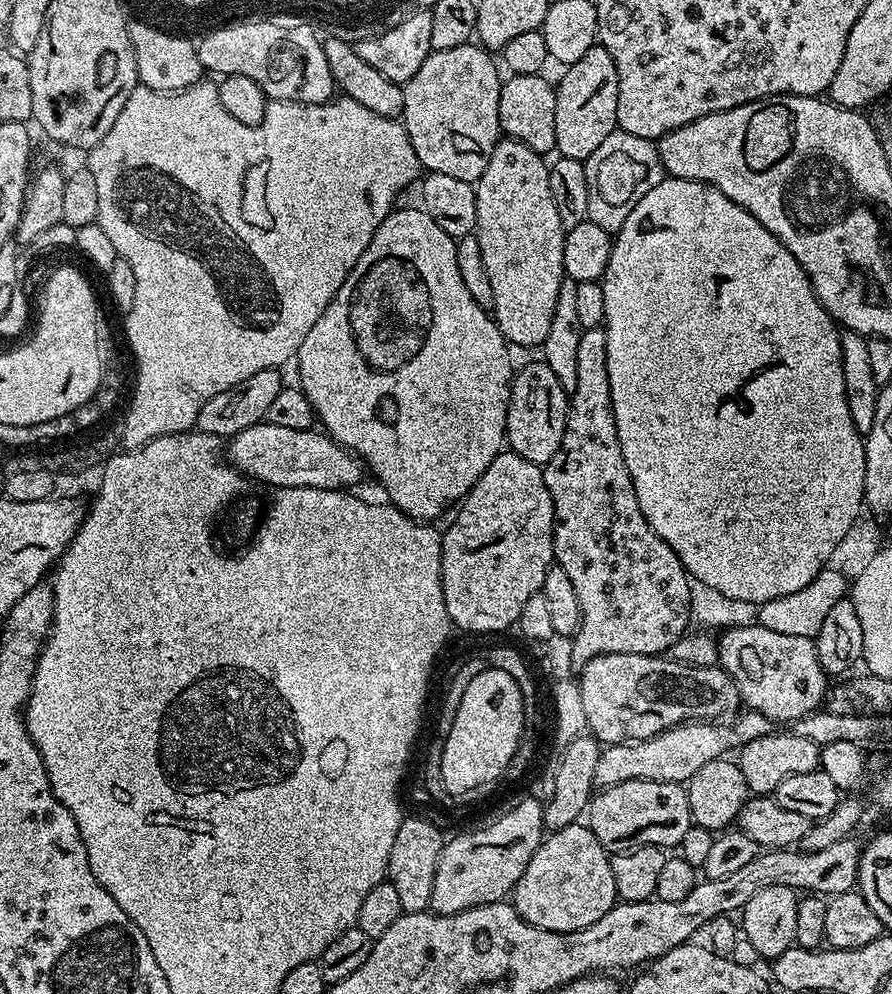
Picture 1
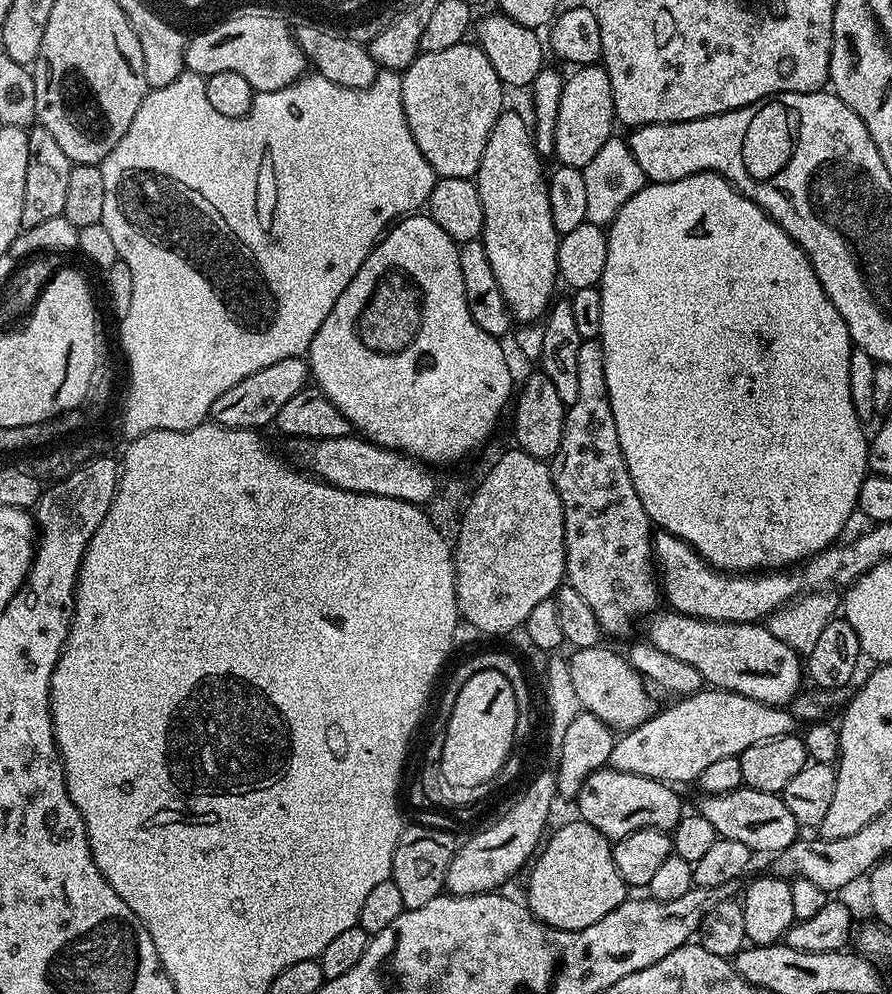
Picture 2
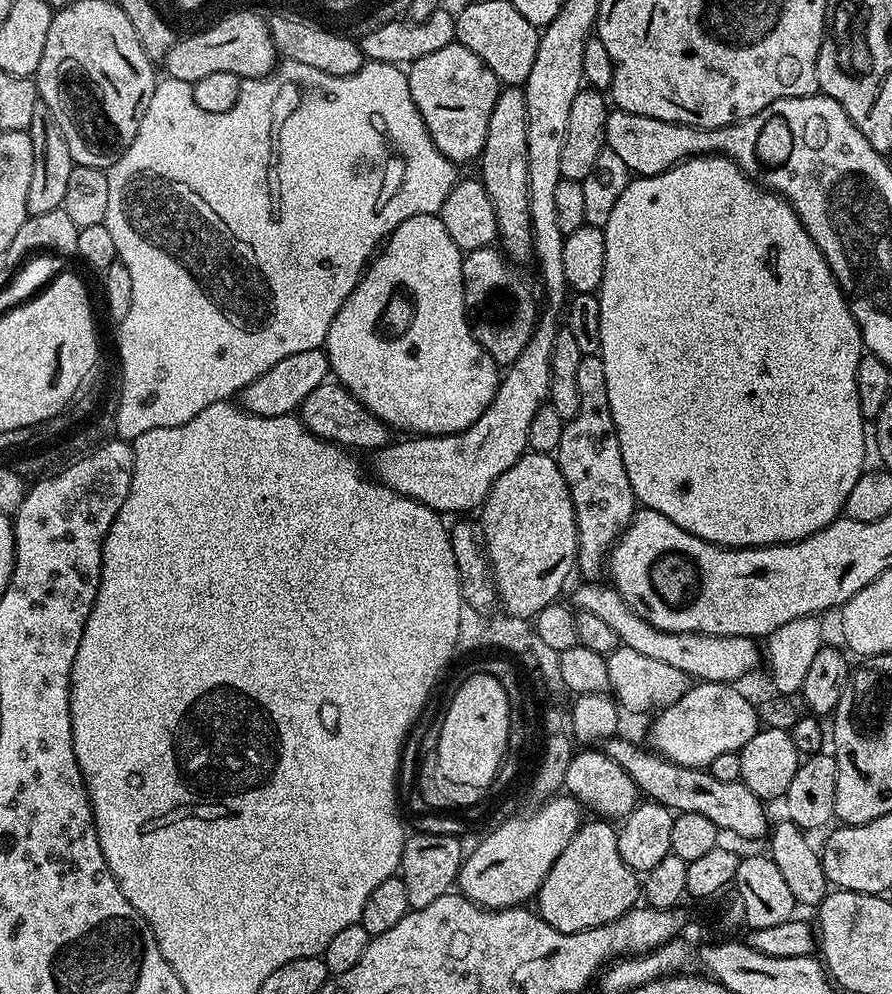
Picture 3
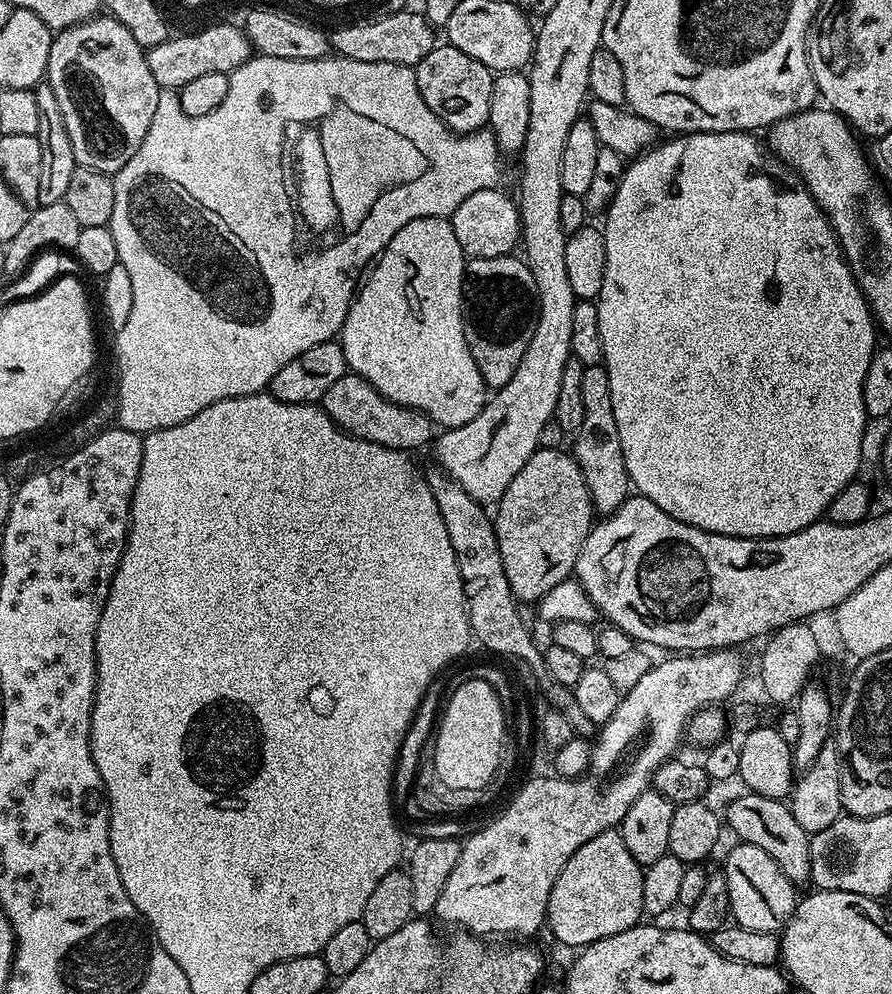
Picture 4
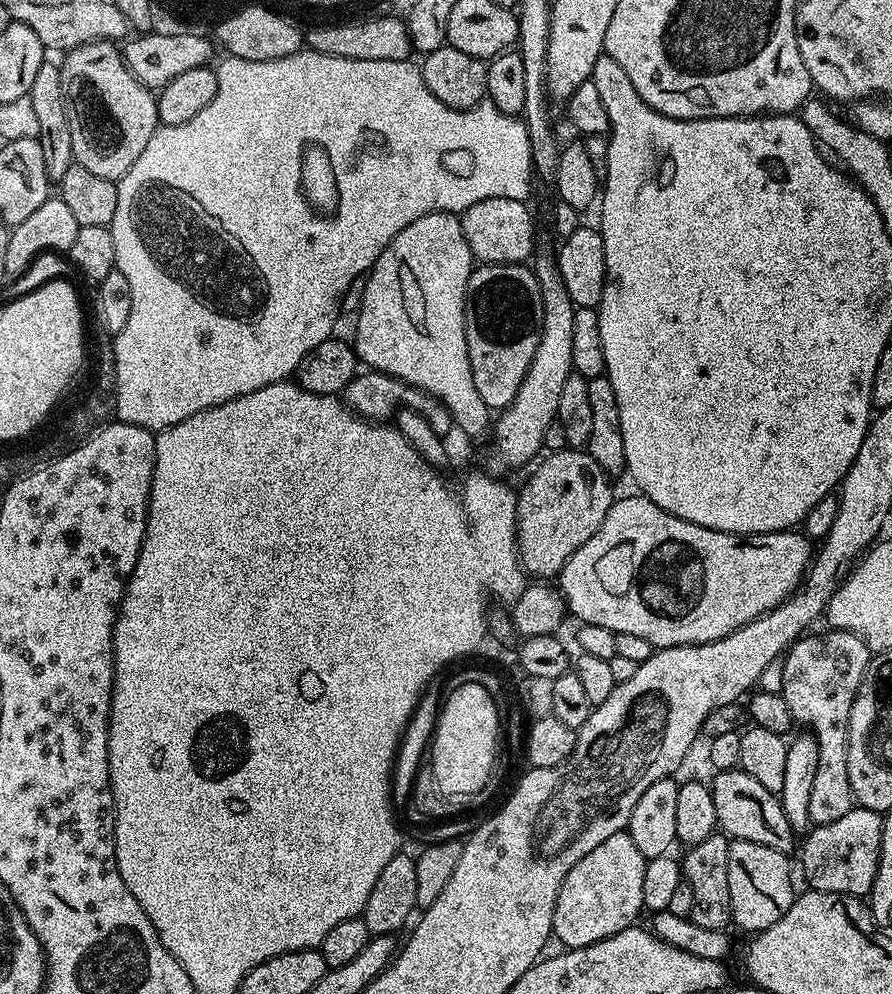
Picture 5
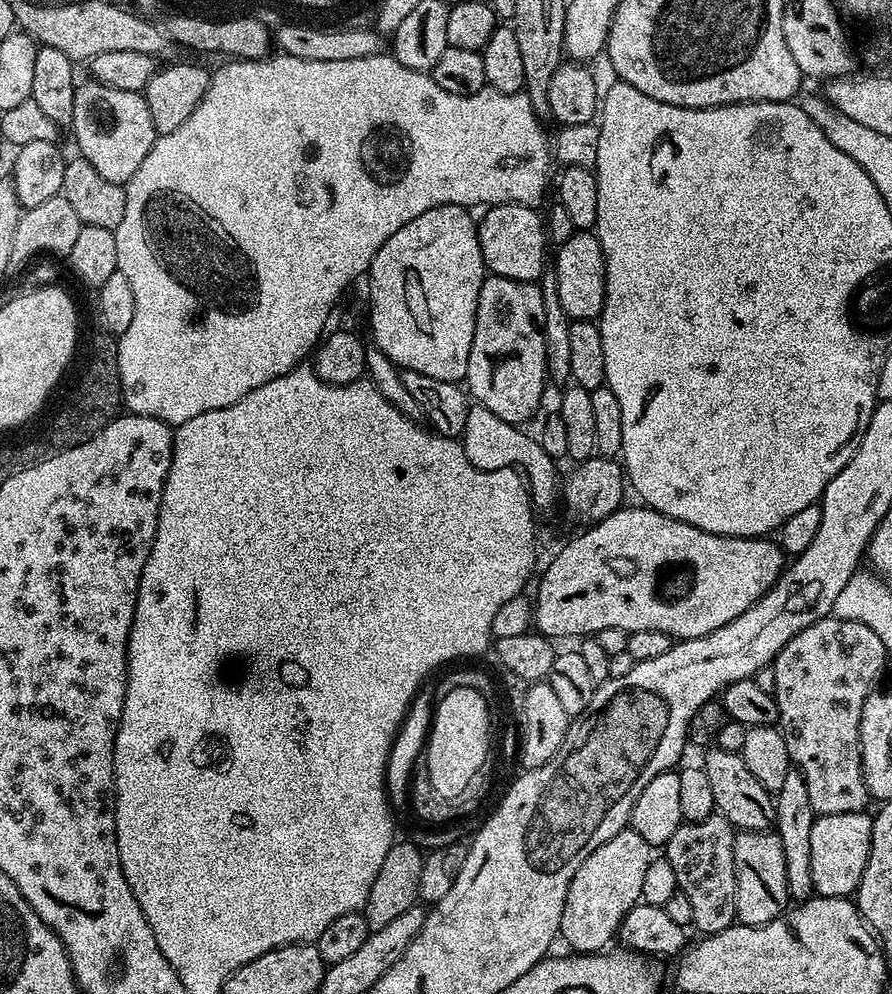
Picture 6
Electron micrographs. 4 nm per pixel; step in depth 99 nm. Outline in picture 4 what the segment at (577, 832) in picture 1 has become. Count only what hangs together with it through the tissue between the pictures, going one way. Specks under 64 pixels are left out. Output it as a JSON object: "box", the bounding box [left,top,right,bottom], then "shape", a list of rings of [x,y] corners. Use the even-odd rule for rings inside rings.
{"box":[546,828,645,950],"shape":[[[608,828],[602,834],[598,834],[594,838],[590,838],[590,842],[586,842],[586,846],[578,846],[578,850],[574,850],[574,854],[570,854],[570,862],[566,862],[566,866],[562,866],[562,874],[558,874],[558,882],[554,882],[554,890],[550,890],[550,898],[548,899],[548,915],[546,917],[547,931],[552,931],[552,936],[560,944],[569,944],[575,950],[583,949],[585,946],[610,938],[614,934],[622,934],[622,930],[630,930],[636,924],[641,923],[642,917],[645,915],[644,903],[642,902],[642,878],[644,877],[644,868],[634,858],[634,854],[630,854],[630,850],[626,850],[626,842],[622,842],[622,834],[616,828]]]}

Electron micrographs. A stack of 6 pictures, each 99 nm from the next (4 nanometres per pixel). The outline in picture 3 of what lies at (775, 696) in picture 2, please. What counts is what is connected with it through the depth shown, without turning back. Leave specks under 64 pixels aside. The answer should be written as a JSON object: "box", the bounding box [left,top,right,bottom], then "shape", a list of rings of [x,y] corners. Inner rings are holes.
{"box":[571,582,760,684],"shape":[[[580,582],[573,594],[571,603],[579,611],[595,614],[602,618],[610,630],[614,630],[617,641],[623,647],[636,651],[638,654],[646,654],[649,658],[655,658],[657,662],[667,662],[677,670],[682,670],[689,678],[695,678],[703,682],[709,680],[715,684],[735,682],[747,672],[757,671],[756,664],[760,658],[756,653],[757,641],[751,636],[707,636],[697,632],[663,632],[650,622],[638,618],[634,610],[626,606],[623,598],[616,593],[615,588],[600,582]]]}

